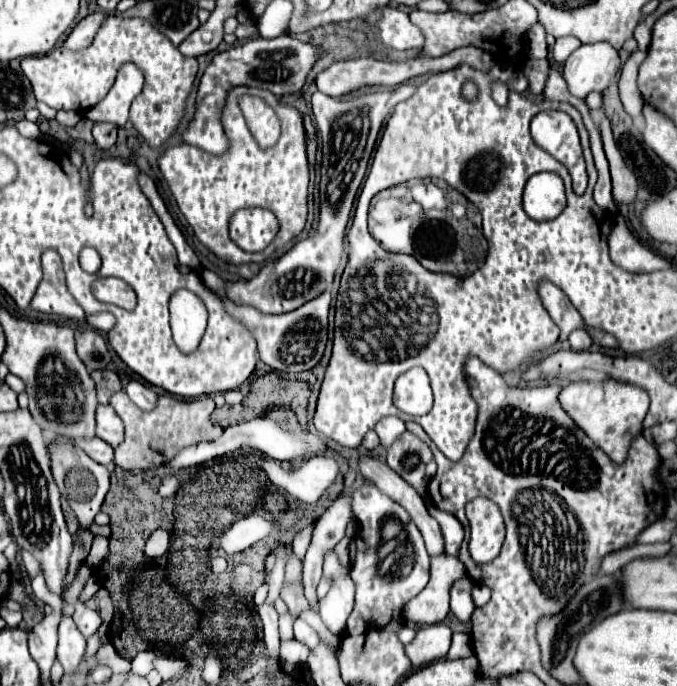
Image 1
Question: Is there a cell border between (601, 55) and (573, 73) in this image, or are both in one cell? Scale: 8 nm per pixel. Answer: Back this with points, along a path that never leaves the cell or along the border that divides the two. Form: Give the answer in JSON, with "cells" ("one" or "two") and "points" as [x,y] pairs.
{"cells":"one","points":[[587,69]]}

